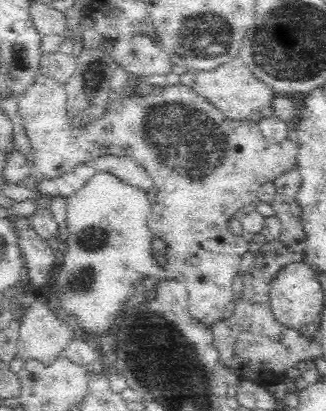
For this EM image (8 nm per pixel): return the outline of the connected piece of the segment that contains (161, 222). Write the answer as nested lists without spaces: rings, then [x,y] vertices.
[[[37,70],[35,76],[33,76],[33,81],[31,84],[25,88],[25,92],[18,97],[18,114],[23,122],[27,136],[29,137],[29,142],[32,152],[33,166],[31,170],[31,178],[38,181],[51,180],[52,178],[57,178],[58,176],[63,176],[66,172],[69,172],[72,168],[75,168],[77,164],[81,162],[87,162],[87,160],[93,160],[97,156],[107,156],[107,154],[114,154],[115,156],[133,156],[133,158],[139,161],[141,166],[146,168],[149,176],[154,180],[154,188],[156,201],[152,204],[151,224],[149,230],[151,231],[152,238],[160,238],[167,244],[166,257],[167,257],[167,269],[171,276],[176,278],[179,282],[184,283],[187,287],[188,292],[188,309],[193,318],[199,320],[203,324],[208,326],[213,325],[219,320],[220,315],[225,311],[225,306],[230,302],[236,300],[235,295],[233,295],[233,278],[237,276],[239,272],[240,263],[242,261],[242,255],[247,252],[248,245],[250,244],[250,239],[247,235],[235,235],[234,233],[227,230],[227,222],[229,222],[233,215],[242,210],[245,205],[256,203],[258,198],[258,190],[261,184],[266,182],[274,182],[274,180],[281,176],[284,172],[291,170],[295,165],[295,156],[297,156],[297,143],[291,141],[287,138],[283,142],[272,143],[269,142],[261,131],[259,130],[259,125],[257,122],[246,120],[230,120],[225,117],[217,108],[213,107],[202,96],[199,96],[191,87],[188,85],[178,84],[165,86],[159,93],[154,93],[150,89],[145,88],[139,90],[133,94],[126,94],[121,96],[118,101],[111,101],[109,106],[107,106],[107,112],[103,118],[99,118],[97,122],[89,123],[84,130],[79,130],[77,127],[71,127],[70,119],[67,115],[67,93],[64,85],[57,82],[55,79],[45,76],[43,72]]]

